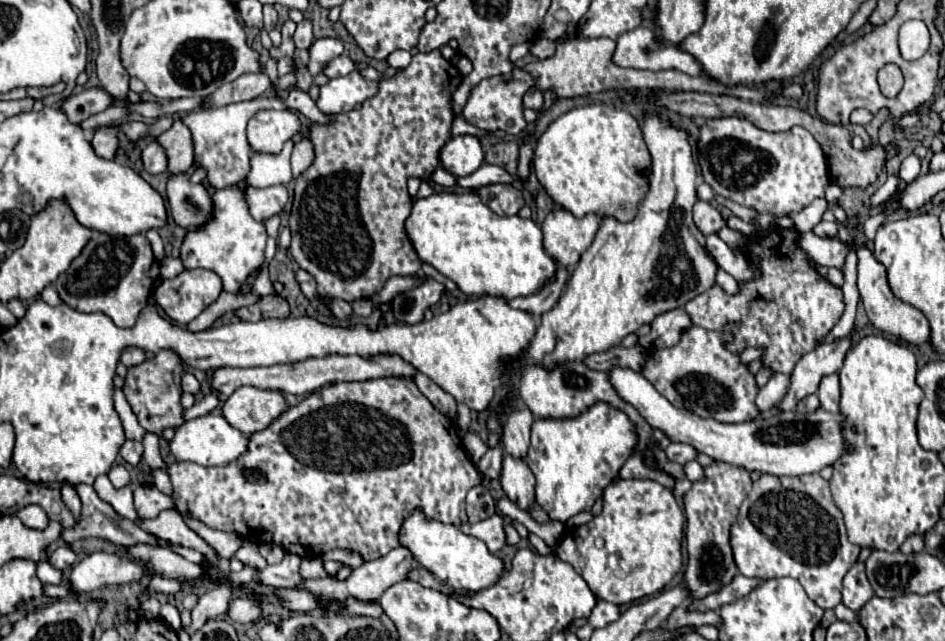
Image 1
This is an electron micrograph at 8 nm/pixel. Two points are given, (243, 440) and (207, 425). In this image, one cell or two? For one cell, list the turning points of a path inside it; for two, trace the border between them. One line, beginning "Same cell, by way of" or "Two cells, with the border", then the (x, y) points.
Same cell, by way of (210, 447)

